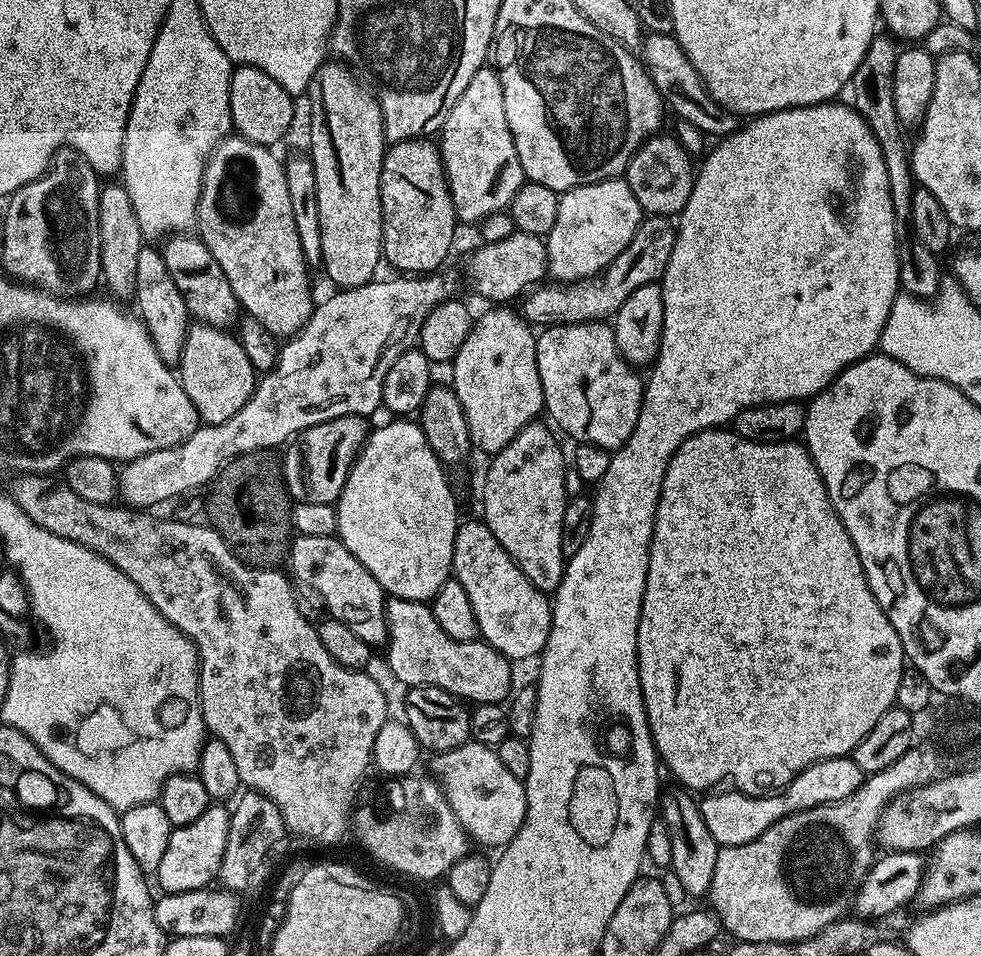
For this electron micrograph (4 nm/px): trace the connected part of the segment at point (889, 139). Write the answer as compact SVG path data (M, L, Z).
M877 34L871 40L858 70L852 75L850 92L853 92L853 107L870 126L882 150L883 162L886 165L887 181L890 184L891 206L894 209L895 240L898 246L899 256L899 282L903 291L917 296L920 299L933 299L940 291L942 277L937 255L922 242L919 242L914 234L913 218L911 217L911 199L916 187L912 174L910 152L908 144L902 138L903 127L897 111L894 110L893 74L898 48L895 41L886 34Z

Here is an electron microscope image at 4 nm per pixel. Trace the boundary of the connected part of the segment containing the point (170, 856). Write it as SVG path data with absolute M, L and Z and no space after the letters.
M223 803L209 804L206 814L195 822L181 828L173 828L170 843L166 845L162 862L154 874L154 880L160 883L159 891L189 892L209 887L219 877L222 866L222 854L226 854L226 834L230 834L231 811Z

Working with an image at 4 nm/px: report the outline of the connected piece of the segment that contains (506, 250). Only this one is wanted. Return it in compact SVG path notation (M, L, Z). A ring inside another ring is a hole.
M514 231L502 242L481 243L479 247L468 260L468 276L477 294L492 300L488 302L512 302L508 300L539 285L548 276L548 245L539 236Z

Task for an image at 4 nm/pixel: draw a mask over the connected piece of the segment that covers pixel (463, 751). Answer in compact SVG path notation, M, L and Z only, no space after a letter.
M469 742L458 746L454 750L435 753L431 759L431 775L435 776L436 781L442 786L458 822L469 837L475 843L477 840L478 843L485 844L486 847L493 848L493 850L510 843L514 834L518 834L518 830L526 818L526 806L528 805L526 790L524 789L524 782L514 778L514 774L510 774L510 770L506 770L506 766L502 766L502 758L498 758L495 747Z

